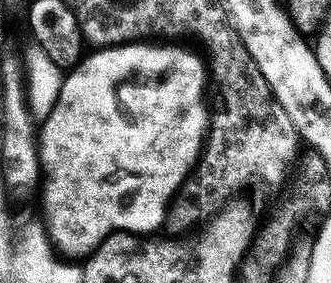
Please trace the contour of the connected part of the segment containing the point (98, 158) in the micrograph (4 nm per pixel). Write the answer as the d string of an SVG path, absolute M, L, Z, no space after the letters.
M136 41L134 43L121 43L113 47L105 47L102 49L92 50L92 55L84 54L82 58L78 60L70 68L71 72L62 76L59 85L59 96L57 101L53 105L53 109L49 113L49 117L42 120L41 126L37 131L38 140L38 152L39 152L39 166L41 168L41 185L43 183L43 215L42 218L45 220L45 230L58 254L63 257L75 257L71 255L80 255L80 257L86 257L99 246L100 243L104 242L114 231L132 231L135 235L147 235L150 231L159 231L163 226L163 221L166 217L167 208L170 206L172 199L174 198L177 189L179 189L187 176L192 174L193 168L196 166L196 160L199 158L201 152L204 149L205 136L209 131L209 117L207 121L207 103L203 100L203 94L207 91L207 79L209 83L209 67L203 59L195 51L190 51L187 47L182 47L179 43L163 43L167 41Z

